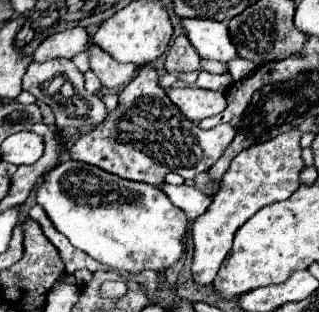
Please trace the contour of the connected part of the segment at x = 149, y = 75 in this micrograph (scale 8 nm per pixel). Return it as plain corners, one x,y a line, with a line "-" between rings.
147,64
139,68
137,78
119,94
117,108
109,112
101,126
81,134
71,146
69,156
71,160
93,164
109,174
117,174
119,178
161,188
169,172
181,174
183,178
195,178
197,174
207,172
231,144
233,136
235,130
229,124
201,130
185,120
159,86
159,74

